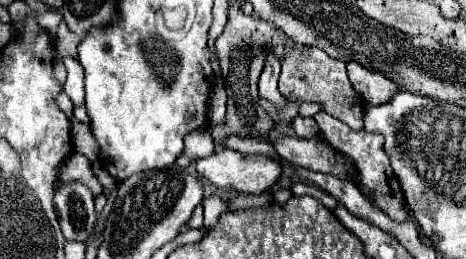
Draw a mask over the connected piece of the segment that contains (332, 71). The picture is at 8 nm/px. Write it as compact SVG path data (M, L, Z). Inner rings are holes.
M290 42L285 50L278 90L292 102L318 102L322 104L322 110L340 118L350 128L362 130L362 106L364 104L348 80L346 64L338 62L336 58L330 58L326 52L318 50L318 46L296 46Z

